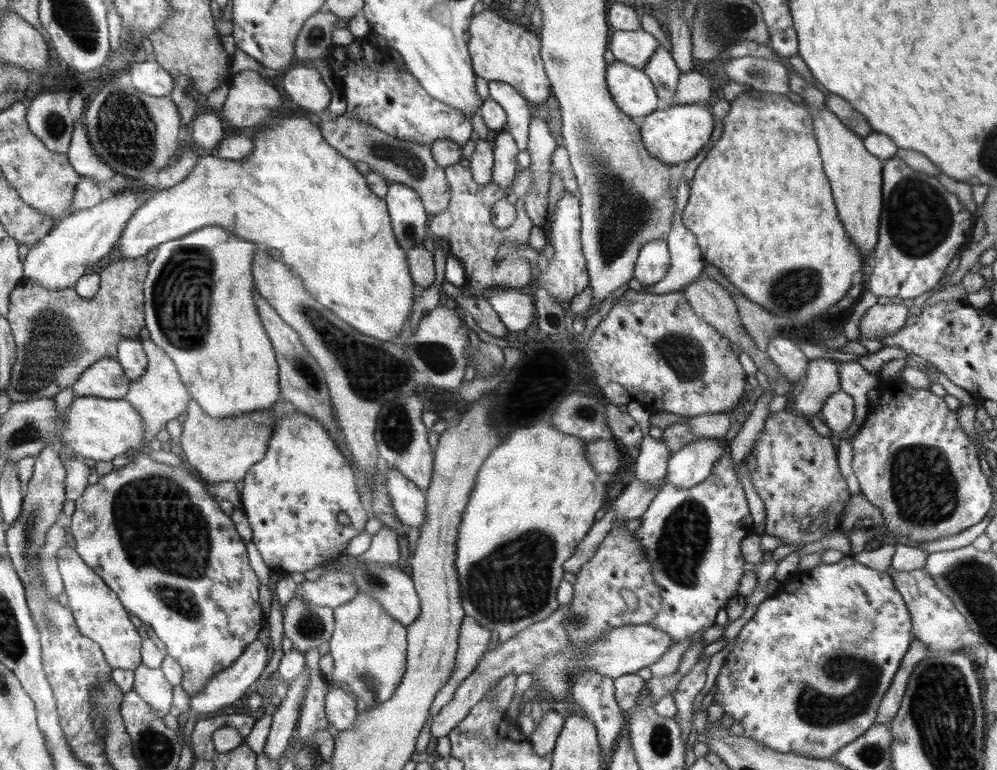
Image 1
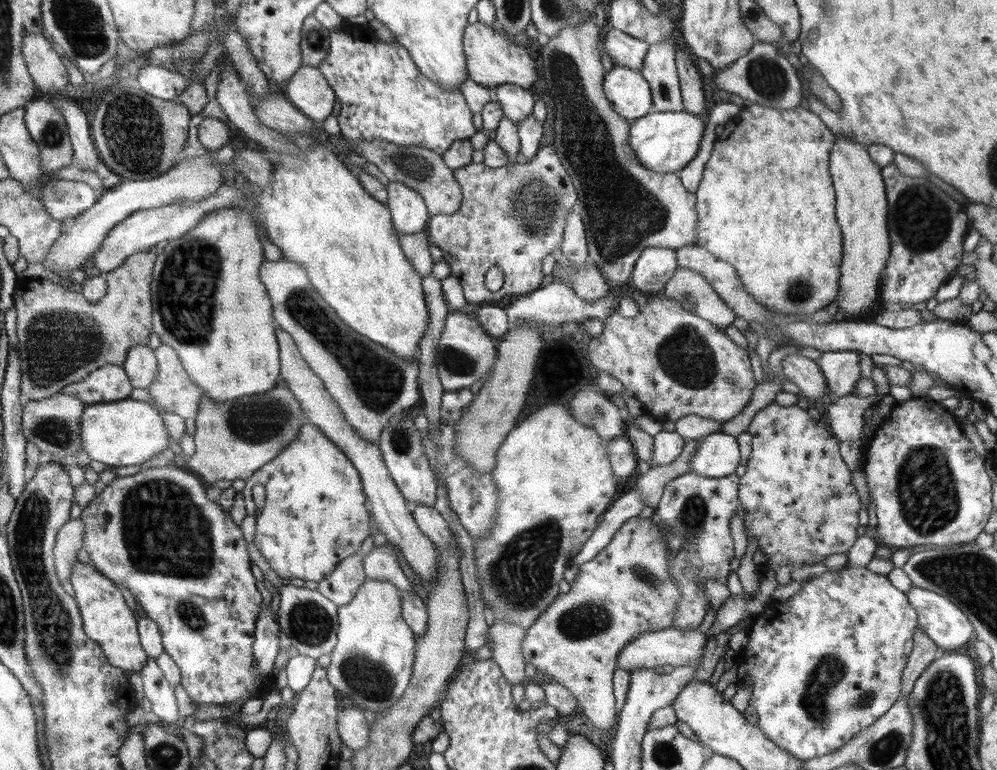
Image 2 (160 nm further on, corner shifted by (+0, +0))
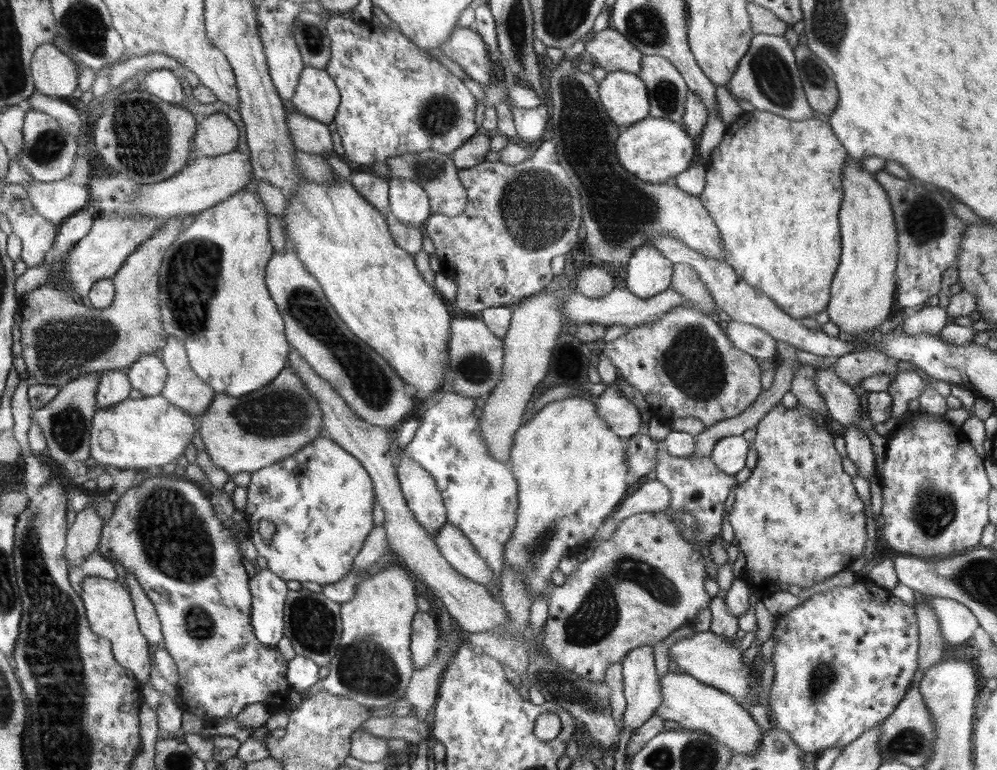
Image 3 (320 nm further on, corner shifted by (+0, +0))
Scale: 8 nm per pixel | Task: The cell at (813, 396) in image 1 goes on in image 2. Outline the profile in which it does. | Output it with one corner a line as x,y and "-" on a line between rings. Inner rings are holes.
856,351
822,352
817,360
826,377
829,394
824,397
838,399
851,394
860,375
860,355

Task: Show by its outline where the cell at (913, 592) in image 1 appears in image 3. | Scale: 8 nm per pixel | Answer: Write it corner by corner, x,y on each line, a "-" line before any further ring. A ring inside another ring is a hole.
925,597
938,617
942,636
950,644
962,644
972,638
979,627
972,611
958,601
942,597

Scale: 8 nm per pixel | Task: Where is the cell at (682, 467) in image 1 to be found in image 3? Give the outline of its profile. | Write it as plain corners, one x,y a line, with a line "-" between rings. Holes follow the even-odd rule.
743,436
720,438
709,455
718,470
735,476
746,464
750,443

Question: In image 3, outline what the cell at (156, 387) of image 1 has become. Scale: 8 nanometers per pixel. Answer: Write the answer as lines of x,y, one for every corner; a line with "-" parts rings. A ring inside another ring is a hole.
169,336
162,352
167,379
160,396
184,414
200,418
210,407
215,390
192,370
186,349
178,338

